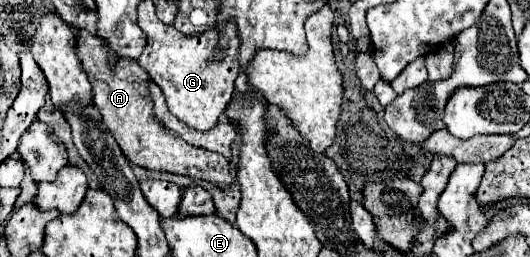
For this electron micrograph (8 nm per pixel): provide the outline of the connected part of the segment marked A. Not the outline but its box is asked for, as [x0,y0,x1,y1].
[76,29,230,187]

